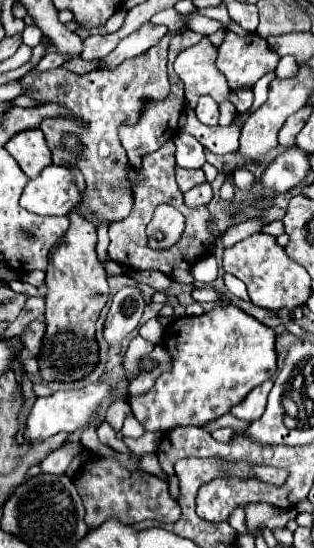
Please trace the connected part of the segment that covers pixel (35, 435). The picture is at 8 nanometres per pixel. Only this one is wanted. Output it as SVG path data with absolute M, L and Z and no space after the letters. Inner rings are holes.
M97 382L97 384L89 384L81 390L67 390L67 392L59 390L47 398L37 398L37 402L33 404L33 408L27 416L27 428L23 432L25 440L29 440L29 442L45 440L59 432L75 432L75 430L87 426L91 416L97 414L101 402L105 398L109 398L109 394L111 394L111 386L107 386L107 382Z

